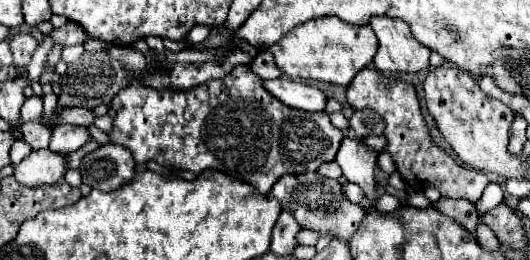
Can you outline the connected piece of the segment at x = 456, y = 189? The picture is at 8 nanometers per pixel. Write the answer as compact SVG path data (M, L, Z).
M363 68L347 86L347 102L353 108L371 108L373 112L383 116L387 124L385 138L389 140L385 152L393 156L397 172L403 176L409 188L421 188L425 184L431 184L445 198L465 198L469 202L477 202L481 198L485 186L489 184L489 178L479 170L461 168L449 154L435 146L421 116L413 84L399 78L387 78L375 68Z

